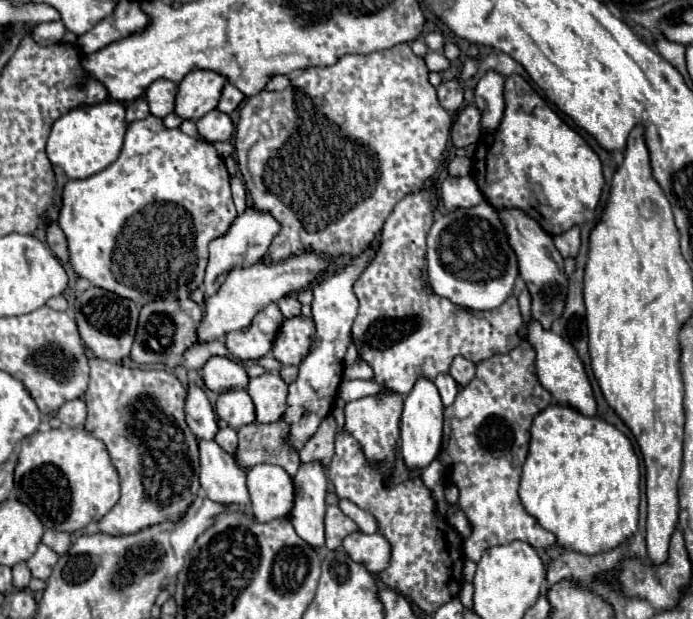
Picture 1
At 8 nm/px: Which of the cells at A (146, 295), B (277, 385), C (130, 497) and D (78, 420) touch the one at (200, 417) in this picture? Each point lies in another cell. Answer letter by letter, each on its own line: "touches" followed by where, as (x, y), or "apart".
A: apart
B: apart
C: touches (184, 413)
D: apart

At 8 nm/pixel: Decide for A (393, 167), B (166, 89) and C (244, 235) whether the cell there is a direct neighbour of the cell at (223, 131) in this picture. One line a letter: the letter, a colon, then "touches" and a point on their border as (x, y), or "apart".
A: touches (234, 133)
B: apart
C: apart

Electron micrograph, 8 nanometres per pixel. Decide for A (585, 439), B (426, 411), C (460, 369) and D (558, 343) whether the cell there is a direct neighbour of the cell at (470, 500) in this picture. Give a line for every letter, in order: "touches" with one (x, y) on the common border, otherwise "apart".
A: touches (520, 480)
B: touches (442, 432)
C: touches (471, 379)
D: touches (534, 370)

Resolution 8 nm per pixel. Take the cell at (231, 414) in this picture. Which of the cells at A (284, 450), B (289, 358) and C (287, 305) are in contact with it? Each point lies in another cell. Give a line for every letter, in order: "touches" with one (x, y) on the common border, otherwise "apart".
A: touches (246, 424)
B: apart
C: apart

